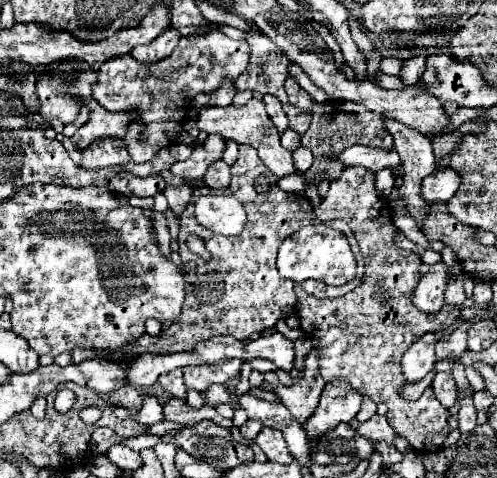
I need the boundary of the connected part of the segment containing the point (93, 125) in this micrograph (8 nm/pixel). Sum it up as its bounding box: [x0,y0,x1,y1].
[71,103,137,149]

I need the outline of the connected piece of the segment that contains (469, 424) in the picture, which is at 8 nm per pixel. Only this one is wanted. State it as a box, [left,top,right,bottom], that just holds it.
[459,397,477,433]

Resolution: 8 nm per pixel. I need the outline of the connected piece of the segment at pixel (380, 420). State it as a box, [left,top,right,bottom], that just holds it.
[357,415,395,445]

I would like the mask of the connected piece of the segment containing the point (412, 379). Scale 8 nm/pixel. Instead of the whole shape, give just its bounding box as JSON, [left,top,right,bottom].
[401,335,437,383]

